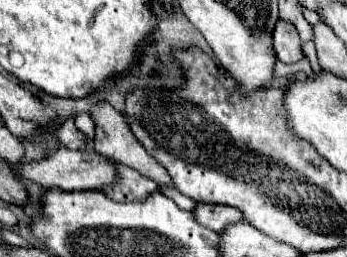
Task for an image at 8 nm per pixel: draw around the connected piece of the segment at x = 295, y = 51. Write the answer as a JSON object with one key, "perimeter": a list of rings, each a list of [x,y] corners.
{"perimeter":[[[279,21],[273,29],[273,47],[275,47],[277,59],[283,63],[297,63],[299,59],[305,57],[301,51],[299,33],[291,23],[285,23],[285,21]]]}

